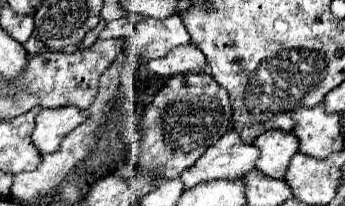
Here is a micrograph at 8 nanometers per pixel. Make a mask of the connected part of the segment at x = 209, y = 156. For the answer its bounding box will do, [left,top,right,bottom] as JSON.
[181,130,259,190]

